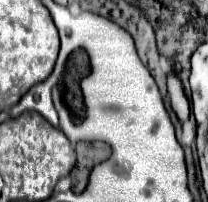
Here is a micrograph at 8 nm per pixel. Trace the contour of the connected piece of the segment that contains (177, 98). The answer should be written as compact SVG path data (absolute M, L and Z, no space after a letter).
M168 72L168 98L170 98L170 106L176 112L178 120L184 124L190 118L190 102L184 96L180 80L170 72Z

